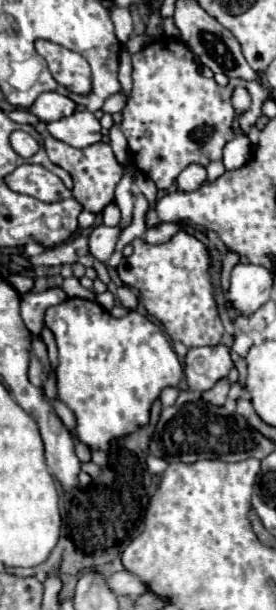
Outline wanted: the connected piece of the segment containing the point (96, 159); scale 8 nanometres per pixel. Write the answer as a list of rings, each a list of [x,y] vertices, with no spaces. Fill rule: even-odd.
[[[51,135],[45,137],[45,143],[43,143],[49,159],[63,167],[67,173],[71,173],[73,181],[75,181],[75,187],[73,187],[73,197],[83,205],[83,209],[91,211],[91,213],[101,213],[105,205],[113,203],[113,193],[115,193],[115,185],[121,177],[121,171],[119,171],[119,163],[113,155],[113,149],[111,145],[105,145],[105,143],[95,143],[91,147],[85,147],[85,149],[75,149]]]

